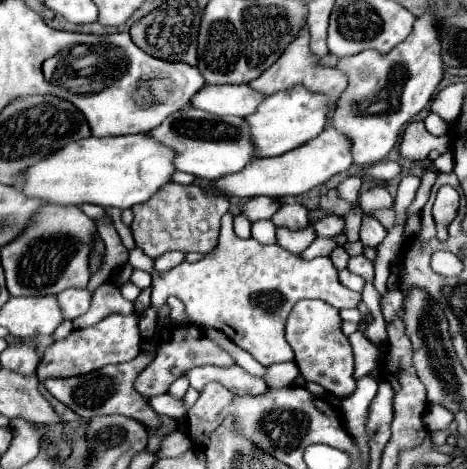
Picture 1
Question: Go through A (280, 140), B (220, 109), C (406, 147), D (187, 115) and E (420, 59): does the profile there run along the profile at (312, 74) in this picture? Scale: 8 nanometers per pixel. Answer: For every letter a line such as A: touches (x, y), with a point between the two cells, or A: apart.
A: touches (306, 89)
B: touches (256, 90)
C: apart
D: apart
E: touches (346, 79)

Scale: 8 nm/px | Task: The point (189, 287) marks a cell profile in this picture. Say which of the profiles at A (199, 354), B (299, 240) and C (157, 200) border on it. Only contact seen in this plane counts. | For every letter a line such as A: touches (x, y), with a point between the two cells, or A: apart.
A: touches (197, 325)
B: touches (287, 249)
C: touches (219, 234)

